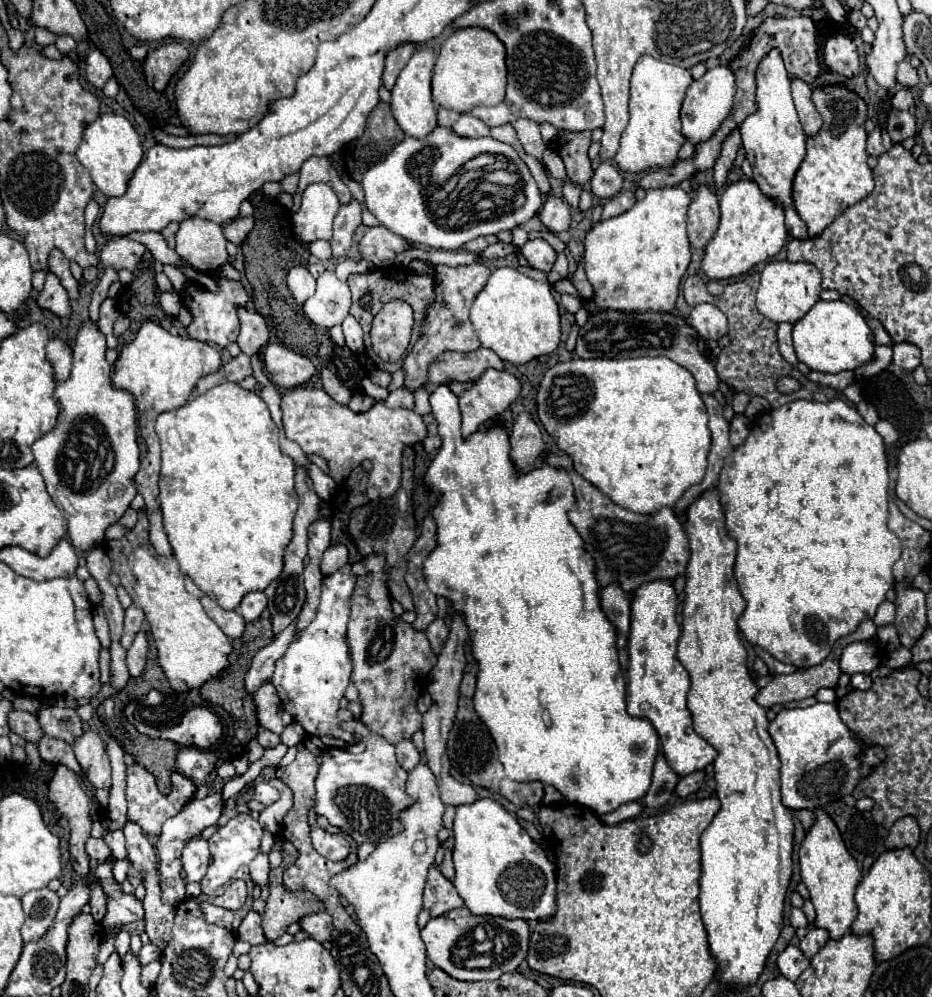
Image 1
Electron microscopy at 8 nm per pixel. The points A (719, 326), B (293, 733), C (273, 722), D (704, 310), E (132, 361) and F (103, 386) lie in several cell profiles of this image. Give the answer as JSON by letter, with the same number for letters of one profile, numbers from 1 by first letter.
{"A":1,"B":2,"C":3,"D":1,"E":4,"F":5}

